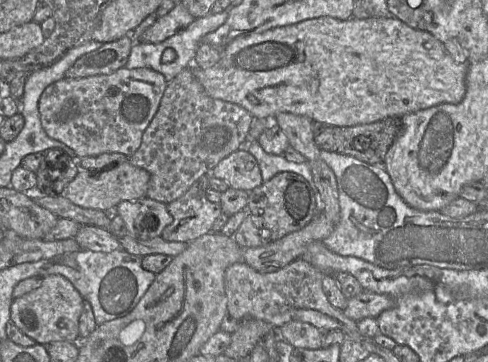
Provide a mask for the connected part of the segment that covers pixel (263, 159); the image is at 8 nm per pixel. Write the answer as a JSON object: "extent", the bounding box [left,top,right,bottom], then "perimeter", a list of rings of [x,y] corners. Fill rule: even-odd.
{"extent":[246,141,325,212],"perimeter":[[[257,141],[248,142],[246,150],[257,160],[263,182],[269,181],[276,174],[281,172],[293,172],[302,176],[309,183],[316,200],[317,212],[323,212],[325,209],[324,201],[315,185],[310,166],[307,162],[294,163],[287,161],[283,155],[271,155],[266,153]]]}

